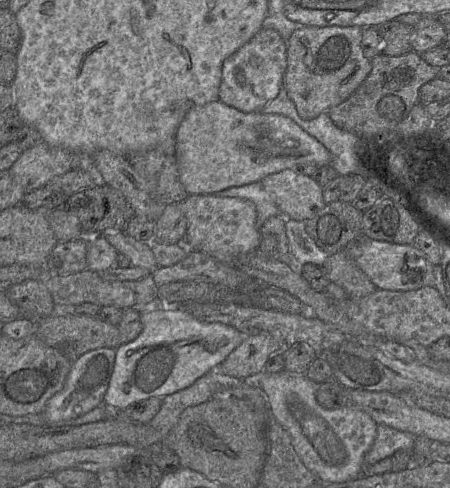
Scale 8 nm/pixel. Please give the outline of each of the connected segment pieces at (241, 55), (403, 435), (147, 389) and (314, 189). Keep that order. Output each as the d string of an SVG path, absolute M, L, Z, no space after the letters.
M262 28L223 62L219 100L244 113L262 111L269 101L278 96L286 66L285 41L277 31Z
M378 424L376 438L364 455L364 465L371 466L384 458L393 457L397 451L408 451L414 442L413 434Z
M150 307L140 310L143 325L141 333L135 340L115 348L114 369L103 402L112 411L123 411L137 402L152 397L165 397L188 388L197 379L218 368L248 334L226 324L200 321L177 307Z
M294 169L268 175L260 183L281 213L292 219L307 221L326 205L323 187Z

